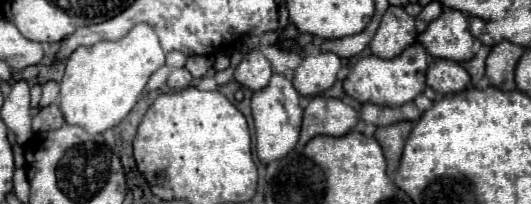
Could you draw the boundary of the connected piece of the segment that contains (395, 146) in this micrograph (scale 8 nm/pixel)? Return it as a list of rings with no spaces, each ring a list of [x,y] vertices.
[[[396,122],[396,124],[390,124],[386,128],[376,130],[376,140],[384,148],[390,176],[394,176],[394,172],[398,170],[398,164],[402,158],[402,148],[404,148],[404,142],[406,142],[410,128],[412,128],[412,122]]]

